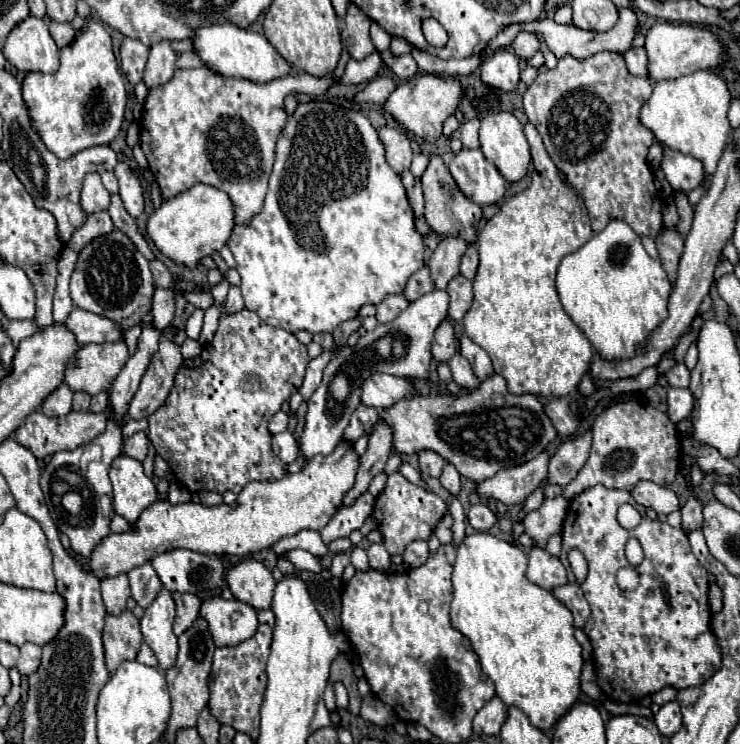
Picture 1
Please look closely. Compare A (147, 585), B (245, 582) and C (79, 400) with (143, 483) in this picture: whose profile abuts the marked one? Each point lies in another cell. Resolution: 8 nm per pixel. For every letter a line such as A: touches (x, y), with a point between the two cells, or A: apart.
A: apart
B: apart
C: apart

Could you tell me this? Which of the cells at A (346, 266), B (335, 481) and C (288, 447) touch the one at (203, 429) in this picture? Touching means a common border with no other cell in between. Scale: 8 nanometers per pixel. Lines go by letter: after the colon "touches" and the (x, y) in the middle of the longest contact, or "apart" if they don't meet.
A: touches (268, 323)
B: touches (262, 481)
C: touches (274, 452)

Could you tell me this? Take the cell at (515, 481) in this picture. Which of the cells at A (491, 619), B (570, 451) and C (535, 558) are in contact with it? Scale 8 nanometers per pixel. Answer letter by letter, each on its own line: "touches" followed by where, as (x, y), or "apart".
A: apart
B: touches (548, 464)
C: apart

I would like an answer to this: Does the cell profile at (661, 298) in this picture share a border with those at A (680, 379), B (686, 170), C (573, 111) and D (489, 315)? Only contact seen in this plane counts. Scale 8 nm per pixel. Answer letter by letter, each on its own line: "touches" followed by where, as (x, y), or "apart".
A: apart
B: apart
C: touches (624, 221)
D: touches (560, 300)

